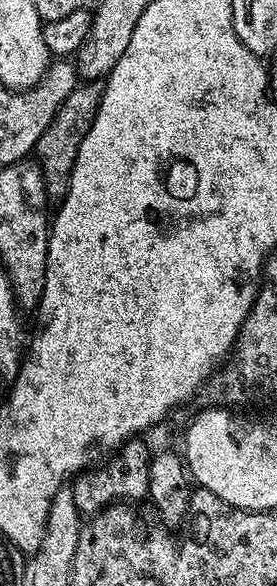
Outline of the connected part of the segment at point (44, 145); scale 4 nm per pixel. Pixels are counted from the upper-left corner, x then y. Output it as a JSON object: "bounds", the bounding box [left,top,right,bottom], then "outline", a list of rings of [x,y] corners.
{"bounds":[34,81,103,199],"outline":[[[103,81],[80,83],[78,87],[61,103],[57,115],[53,115],[53,123],[45,127],[45,135],[35,145],[34,160],[43,172],[47,181],[47,195],[51,199],[62,199],[67,193],[67,184],[71,182],[71,172],[77,159],[77,151],[81,147],[81,139],[89,135],[89,127],[93,127],[93,119],[97,115],[97,107],[103,98]]]}

